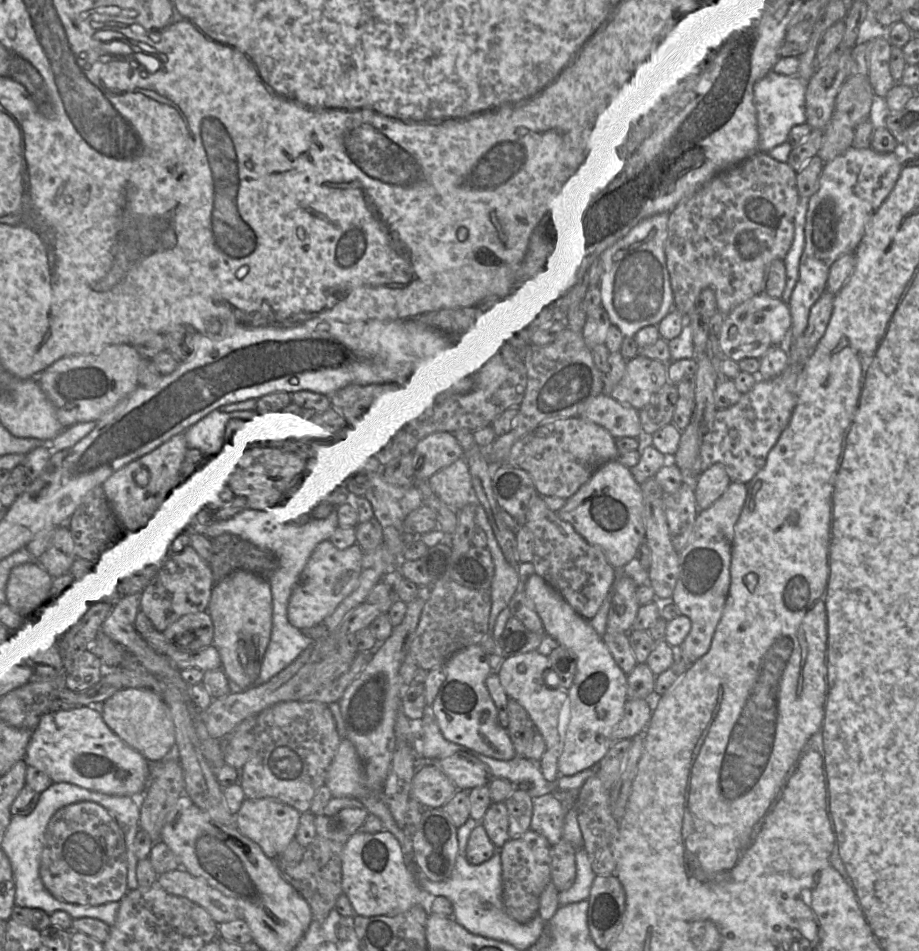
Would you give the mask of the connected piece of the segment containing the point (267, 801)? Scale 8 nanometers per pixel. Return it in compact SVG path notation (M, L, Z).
M245 798L236 813L236 827L244 836L257 843L267 857L275 859L295 839L300 815L295 808L276 798Z

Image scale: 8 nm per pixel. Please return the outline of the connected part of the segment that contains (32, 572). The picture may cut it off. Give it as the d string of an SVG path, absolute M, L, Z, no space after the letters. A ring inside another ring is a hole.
M37 560L15 566L6 586L9 607L24 619L38 617L39 612L53 601L54 578Z

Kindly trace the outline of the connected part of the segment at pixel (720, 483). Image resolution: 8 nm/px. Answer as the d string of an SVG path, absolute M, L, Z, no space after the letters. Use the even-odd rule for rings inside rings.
M715 463L703 471L694 485L699 510L709 508L722 496L730 483L730 477L721 463Z

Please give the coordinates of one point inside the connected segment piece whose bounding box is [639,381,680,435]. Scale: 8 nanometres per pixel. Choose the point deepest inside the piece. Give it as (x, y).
(658, 412)

